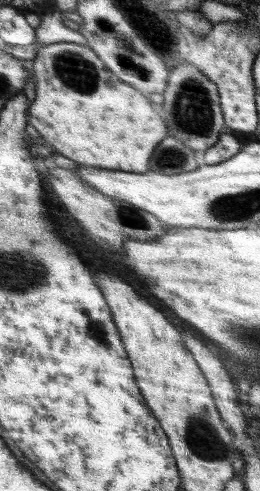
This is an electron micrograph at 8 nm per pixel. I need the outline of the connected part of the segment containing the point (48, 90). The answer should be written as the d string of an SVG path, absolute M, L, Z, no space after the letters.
M79 43L45 45L37 51L32 65L36 96L30 102L28 123L45 142L81 165L134 173L148 171L148 157L165 138L165 119L160 119L140 91L136 101L136 89L118 79L91 48Z

